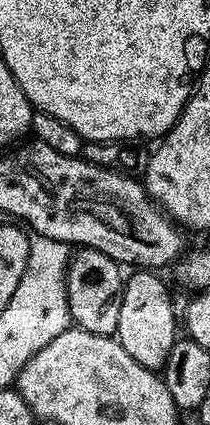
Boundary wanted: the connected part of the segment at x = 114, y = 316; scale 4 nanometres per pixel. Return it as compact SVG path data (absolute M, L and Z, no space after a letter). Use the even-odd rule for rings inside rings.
M78 248L71 253L70 264L66 267L66 295L70 309L70 321L77 329L87 330L93 334L117 335L120 324L120 300L124 285L123 267L114 262L104 252L87 248Z

